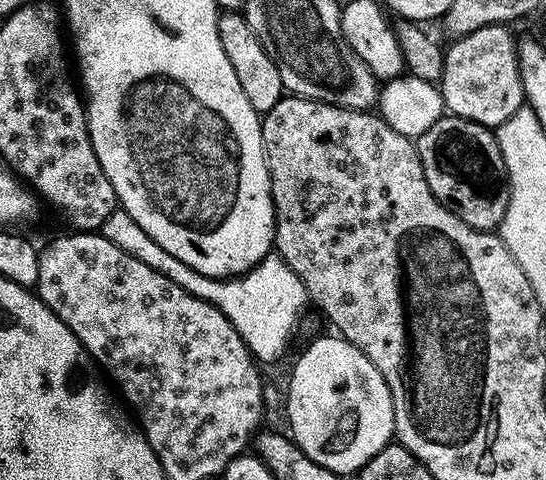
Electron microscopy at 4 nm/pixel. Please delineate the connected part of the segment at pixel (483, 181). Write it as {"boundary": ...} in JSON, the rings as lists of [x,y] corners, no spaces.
{"boundary":[[[444,114],[417,139],[421,170],[437,202],[457,214],[465,226],[495,232],[509,206],[509,178],[496,133],[472,120]]]}

